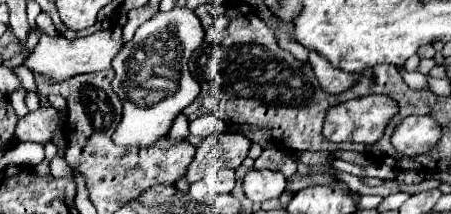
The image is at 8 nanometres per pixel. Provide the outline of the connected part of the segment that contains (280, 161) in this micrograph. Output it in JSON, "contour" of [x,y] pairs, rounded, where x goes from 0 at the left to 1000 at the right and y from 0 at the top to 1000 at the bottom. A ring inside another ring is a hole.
{"contour":[[[603,673],[583,701],[565,748],[561,780],[565,794],[614,790],[641,836],[659,804],[659,771],[639,715],[639,701],[625,682]]]}

